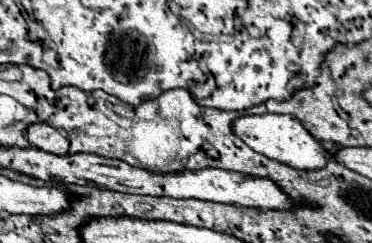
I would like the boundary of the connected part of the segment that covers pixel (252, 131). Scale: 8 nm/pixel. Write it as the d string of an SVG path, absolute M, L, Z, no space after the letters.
M262 114L262 116L240 116L234 120L232 124L232 130L234 134L244 140L252 150L272 158L272 160L278 160L282 164L288 164L292 168L298 168L298 170L318 170L322 168L330 158L332 154L336 152L336 146L330 146L330 148L324 148L322 144L318 144L308 132L306 128L292 116L282 116L282 114Z

